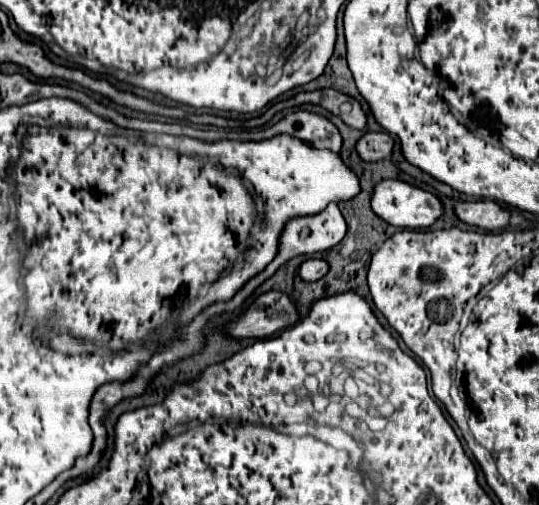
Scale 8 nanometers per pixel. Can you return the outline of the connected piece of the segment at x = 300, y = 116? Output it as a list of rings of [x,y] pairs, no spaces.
[[[295,110],[267,130],[251,130],[247,134],[239,132],[239,138],[247,136],[243,140],[261,140],[267,136],[283,134],[283,132],[287,132],[291,136],[299,136],[301,140],[307,140],[317,148],[321,148],[321,146],[331,148],[333,152],[339,152],[341,144],[343,144],[343,138],[341,138],[337,126],[329,118],[307,112],[307,110]]]

